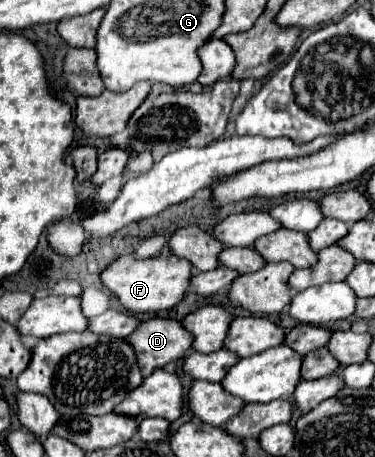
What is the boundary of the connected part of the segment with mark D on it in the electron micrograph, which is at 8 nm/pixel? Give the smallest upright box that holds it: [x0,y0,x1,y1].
[126,318,192,376]

